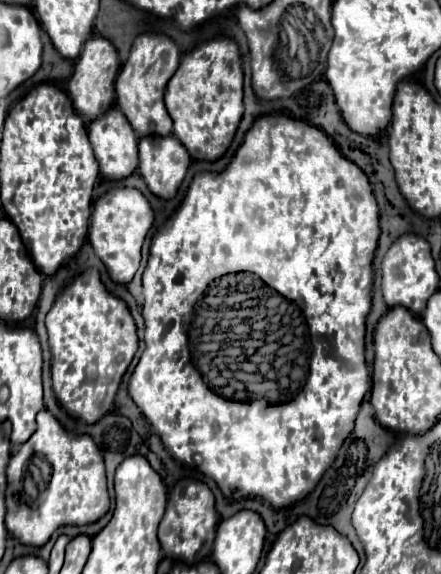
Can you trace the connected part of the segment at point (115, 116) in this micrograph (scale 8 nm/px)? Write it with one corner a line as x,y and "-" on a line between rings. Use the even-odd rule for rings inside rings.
111,108
89,126
89,140
105,180
123,180
137,170
139,138
119,108

